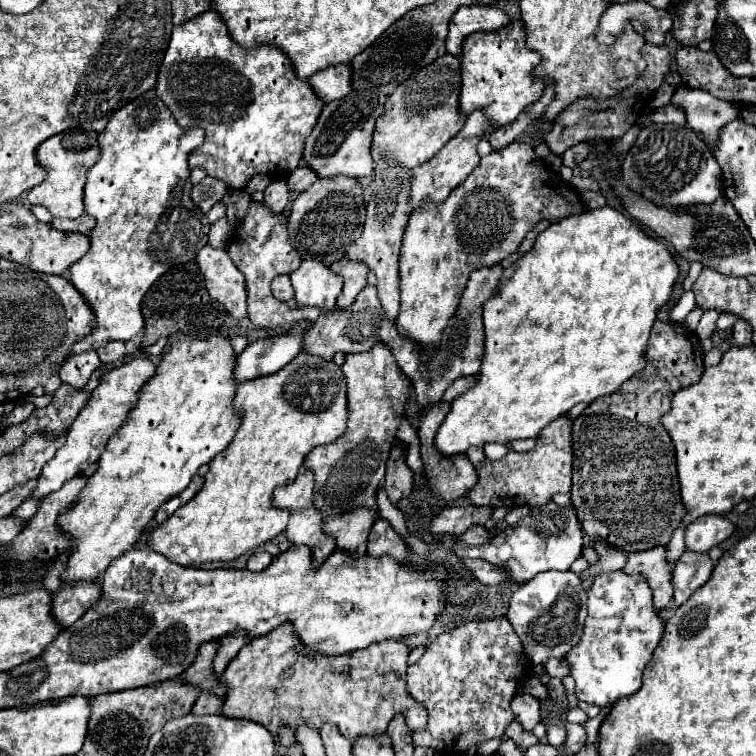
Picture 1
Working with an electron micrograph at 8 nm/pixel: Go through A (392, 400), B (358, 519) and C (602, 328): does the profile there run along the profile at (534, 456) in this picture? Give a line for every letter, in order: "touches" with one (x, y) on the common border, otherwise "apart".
A: apart
B: apart
C: touches (550, 422)

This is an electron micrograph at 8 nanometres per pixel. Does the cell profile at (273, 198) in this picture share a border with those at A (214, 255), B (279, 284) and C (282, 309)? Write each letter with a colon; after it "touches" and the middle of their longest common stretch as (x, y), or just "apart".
A: apart
B: apart
C: touches (271, 210)

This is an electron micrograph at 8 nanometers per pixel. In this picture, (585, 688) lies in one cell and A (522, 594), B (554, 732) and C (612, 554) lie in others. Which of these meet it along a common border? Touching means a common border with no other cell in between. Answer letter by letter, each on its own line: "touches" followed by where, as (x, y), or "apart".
A: touches (583, 625)
B: apart
C: touches (608, 571)

